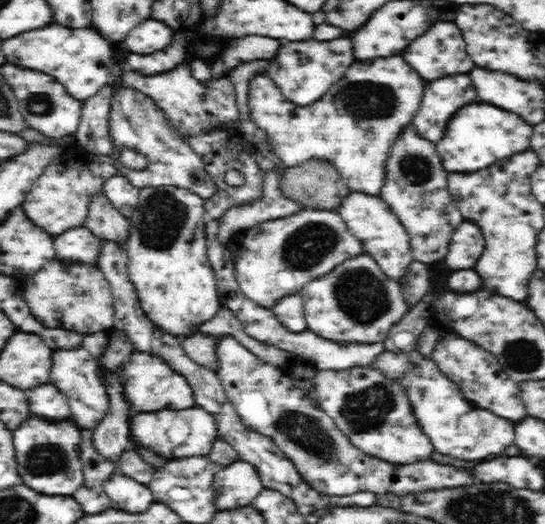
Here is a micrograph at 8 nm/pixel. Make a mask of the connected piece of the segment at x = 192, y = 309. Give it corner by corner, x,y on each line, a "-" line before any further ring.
145,186
139,188
137,207
128,217
130,226
125,241
129,256
128,272
137,290
141,308
157,326
181,339
197,334
196,329
212,320
223,306
217,289
217,278
207,256
209,241
205,232
205,200
185,188

